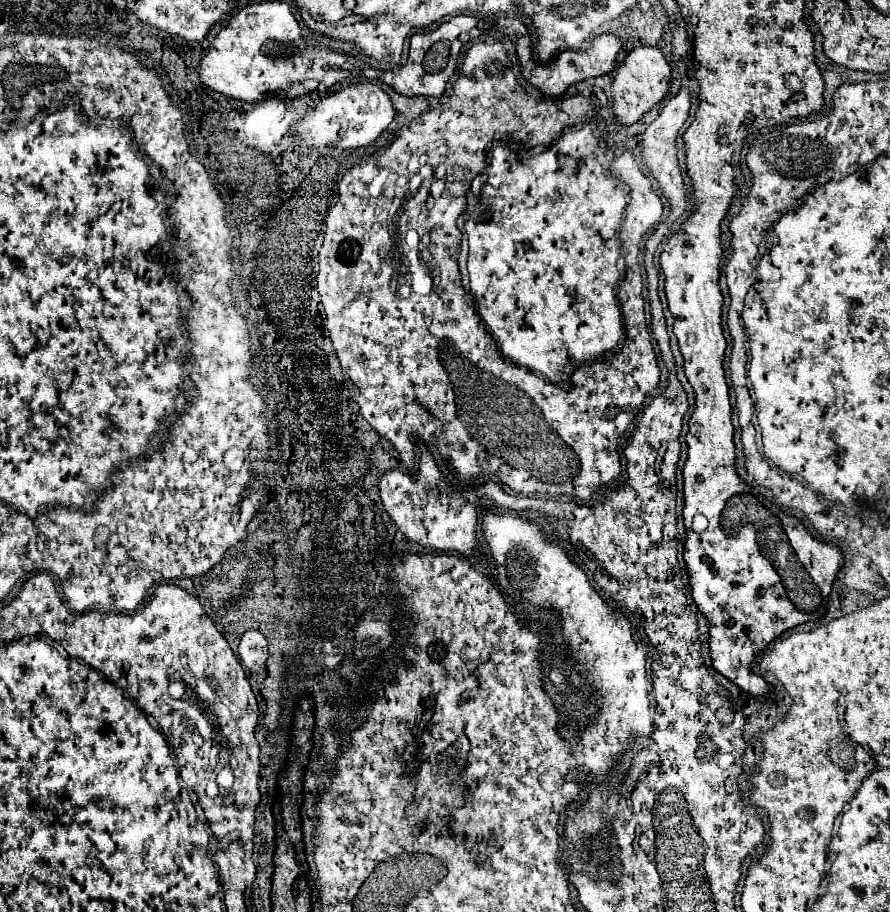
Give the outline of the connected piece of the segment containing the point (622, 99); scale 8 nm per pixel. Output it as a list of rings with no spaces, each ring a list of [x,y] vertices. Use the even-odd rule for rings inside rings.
[[[642,45],[630,51],[630,55],[624,59],[624,63],[614,71],[614,83],[612,83],[612,99],[614,99],[614,115],[620,125],[632,125],[636,123],[648,109],[652,109],[656,103],[662,101],[662,97],[668,93],[672,81],[672,69],[664,57],[664,53],[658,47]]]

